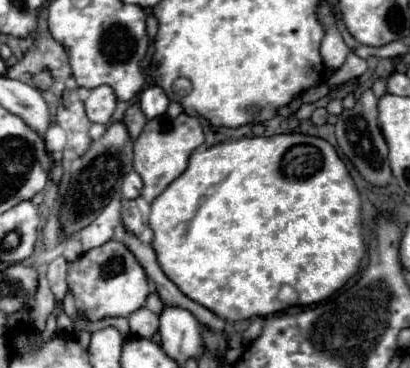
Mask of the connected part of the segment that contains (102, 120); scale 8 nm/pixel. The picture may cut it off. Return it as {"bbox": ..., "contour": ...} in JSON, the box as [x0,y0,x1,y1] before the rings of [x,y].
{"bbox":[85,86,117,124],"contour":[[[111,86],[93,88],[89,98],[85,100],[87,118],[97,124],[109,124],[113,112],[115,112],[115,106],[117,106],[117,98],[115,98]]]}

